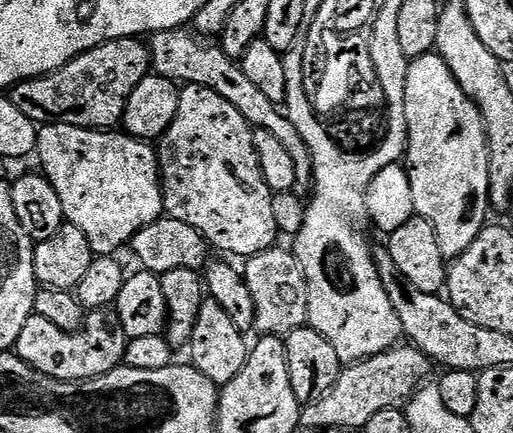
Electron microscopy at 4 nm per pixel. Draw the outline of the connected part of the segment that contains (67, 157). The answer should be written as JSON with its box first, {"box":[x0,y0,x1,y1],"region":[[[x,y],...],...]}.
{"box":[35,125,165,254],"region":[[[45,125],[36,135],[35,156],[40,157],[39,168],[43,176],[47,177],[54,191],[58,191],[58,199],[62,199],[65,222],[78,227],[78,231],[86,235],[86,243],[90,243],[93,254],[119,254],[119,249],[123,245],[125,248],[131,242],[132,236],[142,231],[142,227],[165,216],[162,170],[158,153],[147,141],[129,137],[123,131]]]}

